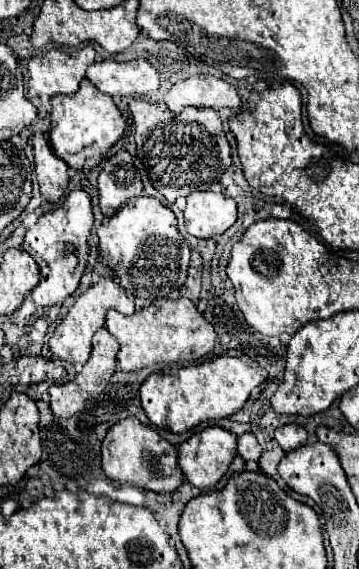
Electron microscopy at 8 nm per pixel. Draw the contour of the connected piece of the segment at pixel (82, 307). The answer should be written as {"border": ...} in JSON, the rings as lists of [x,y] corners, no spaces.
{"border":[[[101,277],[97,283],[93,283],[87,291],[83,291],[77,297],[75,305],[69,309],[69,313],[63,317],[63,321],[55,329],[53,337],[49,339],[49,351],[69,363],[85,365],[91,355],[91,337],[95,335],[97,329],[101,329],[105,325],[105,313],[109,311],[109,307],[117,309],[123,315],[131,315],[135,311],[133,301],[127,297],[125,289],[119,283],[115,283],[113,277]]]}

